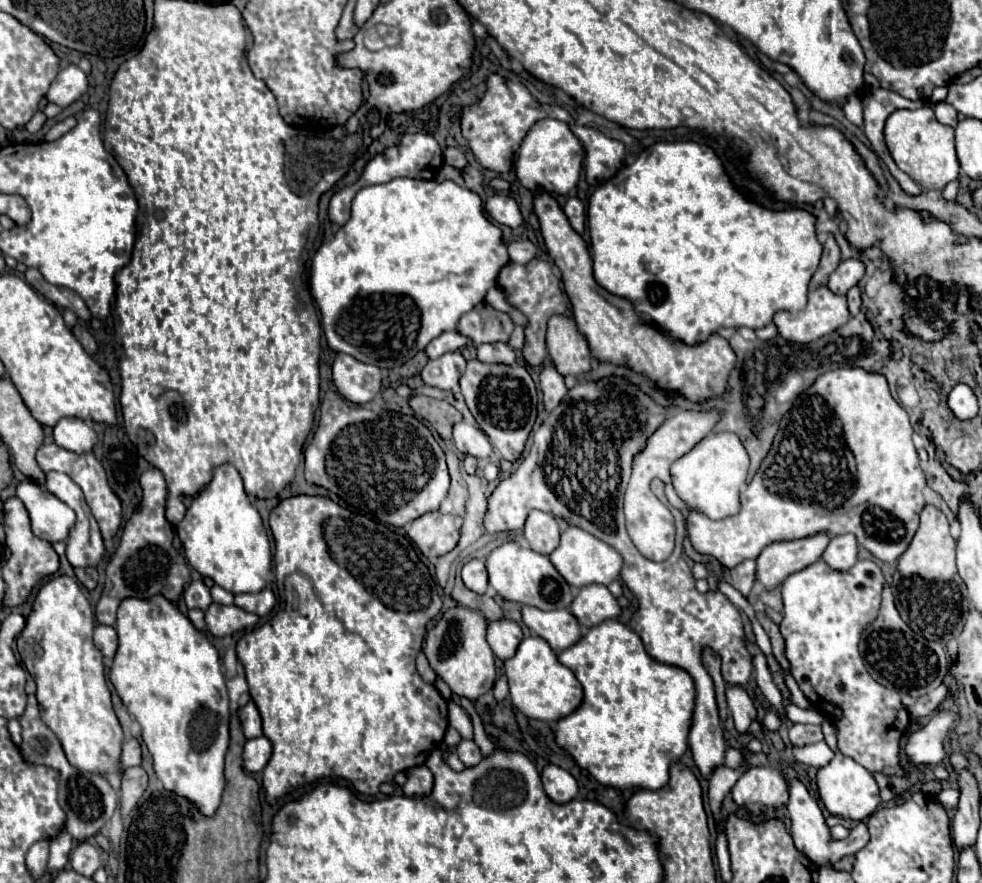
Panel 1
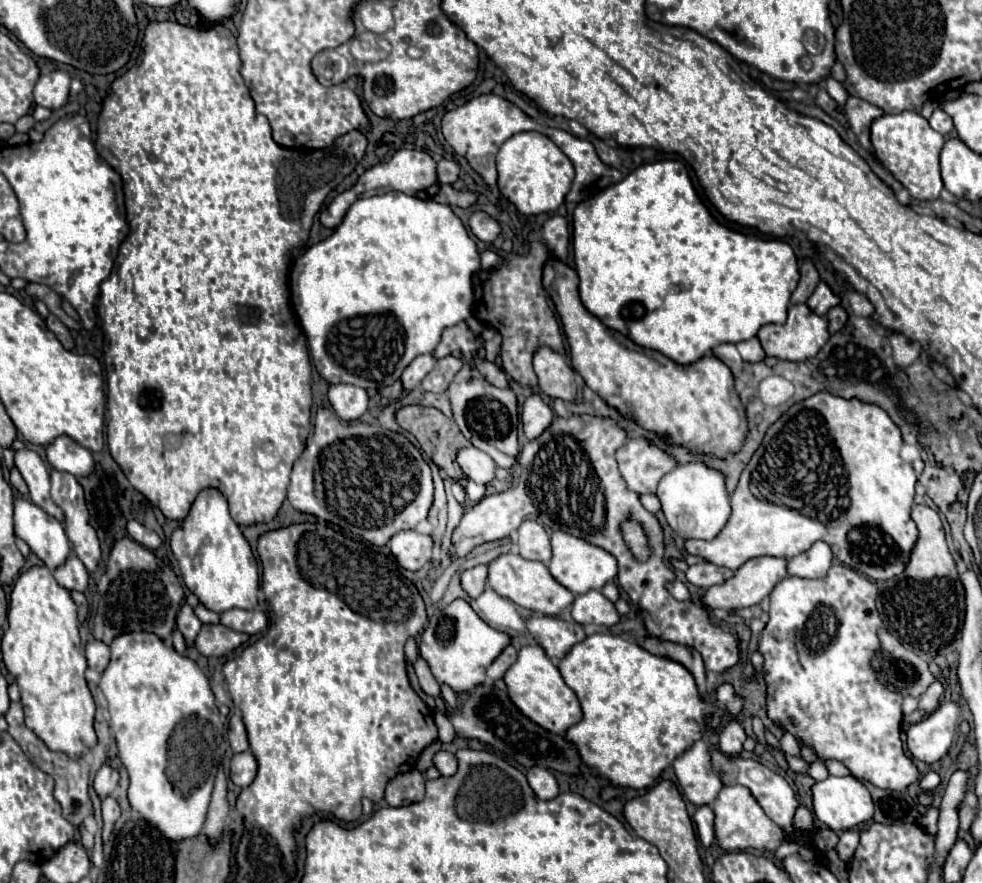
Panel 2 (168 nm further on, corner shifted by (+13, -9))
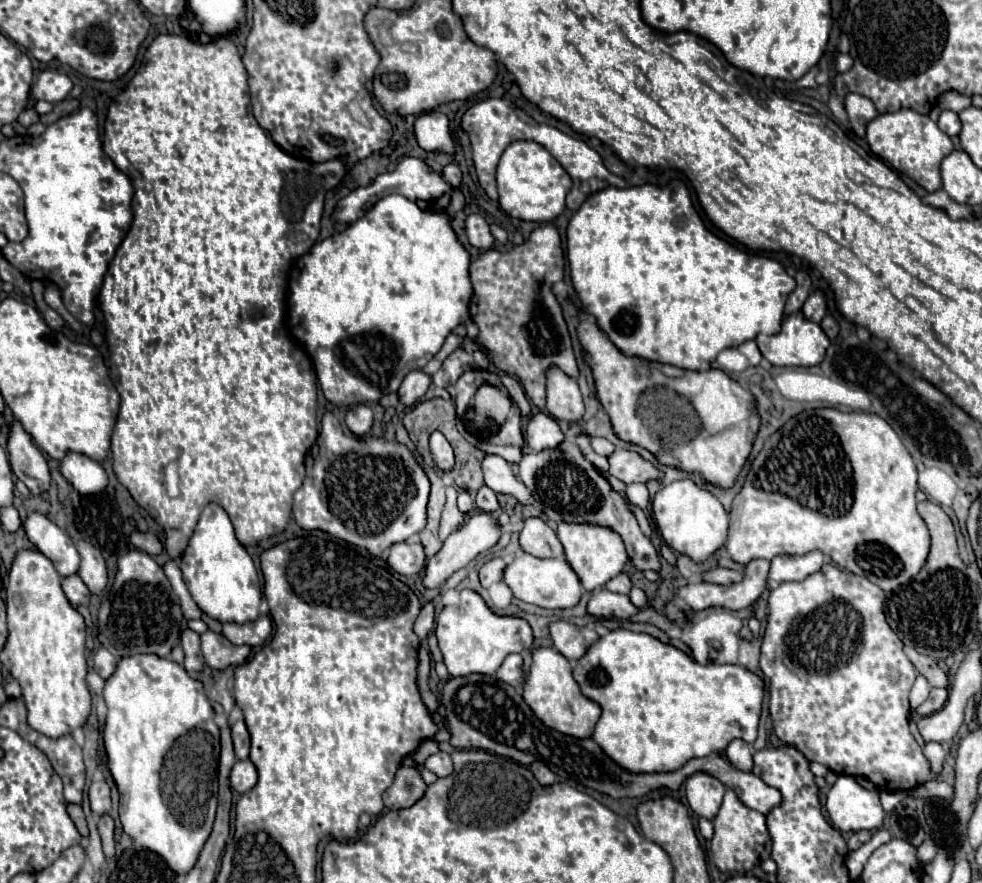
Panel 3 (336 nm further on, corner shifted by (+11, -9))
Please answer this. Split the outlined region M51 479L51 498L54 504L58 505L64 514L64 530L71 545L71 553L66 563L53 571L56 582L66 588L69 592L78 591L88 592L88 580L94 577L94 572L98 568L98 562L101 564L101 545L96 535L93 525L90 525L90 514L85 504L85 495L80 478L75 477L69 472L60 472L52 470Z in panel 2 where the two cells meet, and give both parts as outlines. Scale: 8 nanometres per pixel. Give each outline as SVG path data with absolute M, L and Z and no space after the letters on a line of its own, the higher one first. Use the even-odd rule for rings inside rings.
M52 470L50 472L51 479L51 498L54 504L58 505L64 514L64 530L68 541L71 545L71 551L76 554L76 557L82 561L86 572L90 577L94 577L94 572L98 568L98 562L101 564L101 545L96 535L93 525L90 525L90 514L85 504L85 495L83 486L80 483L80 478L75 477L69 472L60 472Z
M73 551L66 563L53 571L56 582L66 588L69 592L78 591L82 593L88 592L88 580L91 580L82 561L76 557Z

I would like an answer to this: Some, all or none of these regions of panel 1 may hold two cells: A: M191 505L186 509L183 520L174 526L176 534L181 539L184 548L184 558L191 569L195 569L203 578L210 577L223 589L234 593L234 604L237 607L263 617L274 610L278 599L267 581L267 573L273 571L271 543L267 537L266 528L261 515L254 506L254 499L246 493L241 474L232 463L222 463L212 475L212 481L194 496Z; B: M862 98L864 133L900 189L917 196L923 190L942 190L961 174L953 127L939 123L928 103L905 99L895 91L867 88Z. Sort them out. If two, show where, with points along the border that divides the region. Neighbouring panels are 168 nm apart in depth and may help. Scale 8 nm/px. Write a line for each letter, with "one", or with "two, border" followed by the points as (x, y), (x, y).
A: two, border (268, 585), (257, 592), (239, 592), (234, 594)
B: two, border (924, 104), (916, 108), (895, 110), (883, 126), (884, 143), (894, 163), (924, 189)

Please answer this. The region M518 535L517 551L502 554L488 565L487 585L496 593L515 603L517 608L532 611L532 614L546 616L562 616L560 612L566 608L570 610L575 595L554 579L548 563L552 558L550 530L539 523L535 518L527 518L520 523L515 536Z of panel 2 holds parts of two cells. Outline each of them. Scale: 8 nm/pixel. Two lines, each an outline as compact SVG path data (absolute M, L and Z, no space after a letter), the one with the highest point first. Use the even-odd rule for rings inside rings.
M527 518L520 523L515 536L518 535L517 551L522 558L537 560L543 564L552 558L550 530L535 518Z
M518 551L502 554L488 565L487 585L490 585L496 593L508 598L515 603L517 608L532 611L532 614L546 616L562 616L560 612L566 608L570 610L574 603L575 595L554 579L548 565L537 560L522 558Z

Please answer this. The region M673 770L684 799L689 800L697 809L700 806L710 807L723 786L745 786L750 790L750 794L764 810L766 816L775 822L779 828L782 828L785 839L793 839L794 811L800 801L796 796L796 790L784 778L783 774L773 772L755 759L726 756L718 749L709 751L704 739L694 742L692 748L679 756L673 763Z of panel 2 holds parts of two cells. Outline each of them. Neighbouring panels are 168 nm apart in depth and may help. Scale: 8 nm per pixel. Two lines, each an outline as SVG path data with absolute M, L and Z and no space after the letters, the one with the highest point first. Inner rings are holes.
M704 739L694 742L673 763L677 785L684 797L695 808L712 805L723 784L715 774L710 758L710 751Z
M718 749L710 751L712 768L716 775L722 781L723 786L745 786L750 790L750 794L756 799L766 816L775 822L785 834L785 839L792 840L794 836L793 817L794 811L800 803L796 796L796 790L784 778L783 774L779 774L770 770L766 765L756 761L755 759L747 759L743 757L726 756Z

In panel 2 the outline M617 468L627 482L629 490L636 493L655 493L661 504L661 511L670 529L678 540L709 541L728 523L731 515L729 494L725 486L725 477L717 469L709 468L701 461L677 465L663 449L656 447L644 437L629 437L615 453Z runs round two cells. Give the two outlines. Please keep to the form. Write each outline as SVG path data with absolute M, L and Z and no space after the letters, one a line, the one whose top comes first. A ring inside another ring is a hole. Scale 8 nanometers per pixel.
M639 436L629 437L628 441L622 444L621 448L618 448L615 458L617 468L619 468L623 480L627 482L627 487L629 490L639 493L639 495L656 493L660 479L667 472L674 470L677 465L677 462L671 456L668 456L666 452L663 452L663 449L656 447L649 440Z
M701 461L676 465L674 470L667 472L660 479L655 496L661 504L665 521L682 542L688 539L703 541L714 539L728 523L731 515L724 475Z

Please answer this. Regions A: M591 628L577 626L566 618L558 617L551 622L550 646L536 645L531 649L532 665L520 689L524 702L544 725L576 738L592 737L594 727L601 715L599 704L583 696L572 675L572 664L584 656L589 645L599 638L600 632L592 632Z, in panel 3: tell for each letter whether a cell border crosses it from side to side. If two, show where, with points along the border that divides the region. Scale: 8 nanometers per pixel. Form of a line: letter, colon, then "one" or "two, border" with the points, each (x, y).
A: two, border (550, 646), (555, 648), (571, 664)

